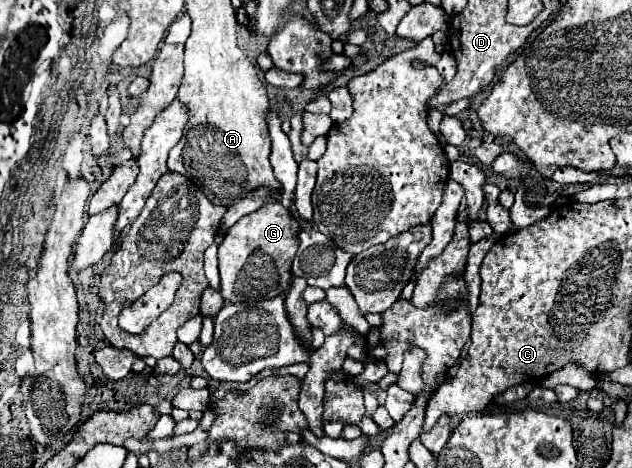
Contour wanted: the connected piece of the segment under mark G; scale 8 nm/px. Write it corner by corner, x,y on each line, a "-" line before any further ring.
280,202
264,204
260,210
240,218
218,248
222,298
228,302
254,302
288,292
292,284
290,264
298,248
298,220
292,220

